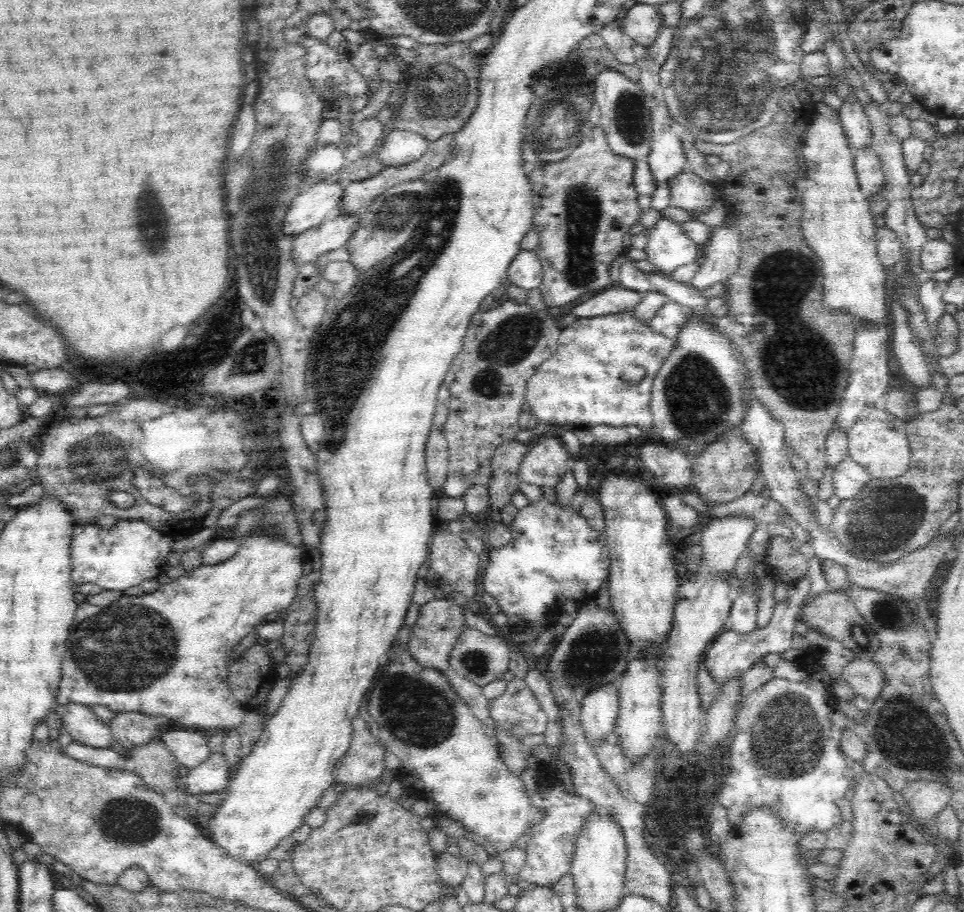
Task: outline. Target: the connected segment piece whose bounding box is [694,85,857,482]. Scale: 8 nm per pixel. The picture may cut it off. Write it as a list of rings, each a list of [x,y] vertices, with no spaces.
[[[789,85],[781,94],[775,117],[766,127],[732,144],[717,145],[694,140],[694,145],[704,154],[715,154],[731,164],[728,178],[719,186],[719,190],[728,211],[725,222],[730,223],[733,218],[736,221],[734,227],[740,231],[742,252],[738,270],[725,282],[723,296],[728,314],[722,328],[730,341],[734,342],[734,347],[738,347],[743,354],[756,397],[774,420],[782,424],[786,447],[790,446],[795,454],[806,461],[810,480],[819,482],[826,466],[825,440],[835,424],[848,386],[857,328],[851,314],[823,305],[822,262],[806,245],[800,227],[804,212],[802,196],[795,186],[778,176],[782,172],[790,172],[798,162],[796,150],[800,150],[806,139],[810,122],[810,114],[804,112],[814,112],[814,104],[800,100],[794,85]]]

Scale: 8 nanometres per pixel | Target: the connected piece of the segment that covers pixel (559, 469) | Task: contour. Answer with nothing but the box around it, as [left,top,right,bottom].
[518,435,571,489]

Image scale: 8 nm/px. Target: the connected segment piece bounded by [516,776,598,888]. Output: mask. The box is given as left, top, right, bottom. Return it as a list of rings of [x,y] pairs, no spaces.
[[[548,776],[546,780],[540,779],[538,787],[530,797],[532,804],[544,809],[546,814],[539,824],[531,827],[531,838],[525,847],[525,863],[516,875],[530,884],[535,884],[536,887],[552,888],[554,883],[571,870],[574,848],[582,826],[592,813],[598,811],[598,808],[592,801],[568,793],[562,784],[548,784],[548,782],[560,782],[560,780],[556,776]]]

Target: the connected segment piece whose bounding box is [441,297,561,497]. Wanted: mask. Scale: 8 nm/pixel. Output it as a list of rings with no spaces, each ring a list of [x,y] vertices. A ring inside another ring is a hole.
[[[502,297],[497,303],[489,308],[489,310],[481,312],[478,311],[474,316],[472,316],[468,332],[462,342],[462,350],[454,357],[451,367],[446,373],[444,382],[449,390],[449,413],[442,427],[443,435],[446,437],[446,442],[448,443],[449,450],[449,465],[447,468],[447,482],[445,483],[443,491],[448,497],[462,497],[465,490],[472,488],[472,486],[488,486],[492,480],[492,459],[494,450],[498,449],[503,443],[507,441],[514,441],[523,436],[522,429],[518,426],[518,416],[523,412],[522,406],[526,402],[525,392],[529,381],[529,378],[538,370],[538,367],[556,352],[558,347],[558,340],[560,336],[561,329],[558,328],[556,324],[557,320],[554,318],[546,309],[536,310],[527,303],[519,304],[515,301],[511,301],[506,297]]]

